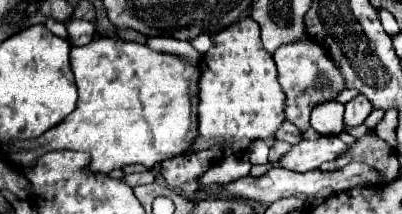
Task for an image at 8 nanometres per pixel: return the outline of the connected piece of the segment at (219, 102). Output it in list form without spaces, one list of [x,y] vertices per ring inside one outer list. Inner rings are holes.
[[[242,18],[226,30],[216,32],[214,46],[204,54],[200,62],[200,104],[198,104],[198,140],[184,156],[164,160],[162,176],[166,184],[184,194],[198,190],[198,178],[216,162],[224,158],[226,152],[244,152],[250,142],[264,140],[268,148],[274,146],[274,136],[280,124],[286,120],[284,104],[286,96],[278,84],[276,64],[272,54],[268,54],[260,40],[260,26]]]

